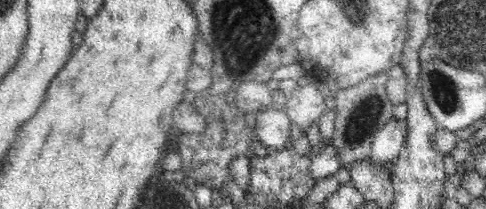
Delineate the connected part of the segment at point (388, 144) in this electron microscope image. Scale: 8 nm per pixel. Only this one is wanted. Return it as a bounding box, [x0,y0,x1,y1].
[369,118,406,165]

